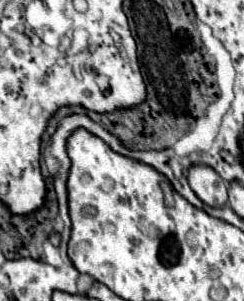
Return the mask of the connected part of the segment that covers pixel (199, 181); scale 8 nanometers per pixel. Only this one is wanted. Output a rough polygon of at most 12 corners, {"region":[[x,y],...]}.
{"region":[[205,165],[189,169],[189,185],[209,207],[227,205],[227,183]]}

